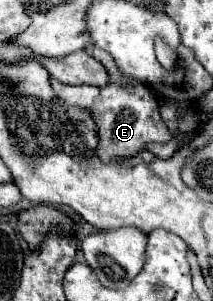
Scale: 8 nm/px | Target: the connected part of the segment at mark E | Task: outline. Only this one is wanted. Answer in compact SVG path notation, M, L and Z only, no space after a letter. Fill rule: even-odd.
M91 49L91 55L97 57L97 61L101 61L101 65L107 71L113 71L113 75L109 75L109 81L105 87L93 87L93 85L65 85L61 81L57 81L55 77L51 77L51 87L55 89L55 93L71 105L83 107L87 109L97 125L99 125L99 149L97 155L105 161L105 163L123 163L125 157L135 155L137 151L145 149L147 143L157 141L157 143L165 143L173 137L173 133L169 131L169 127L163 123L161 115L159 115L159 101L155 99L155 95L145 87L145 85L137 85L131 93L125 91L123 83L121 83L121 73L117 73L115 65L111 63L113 59L103 51L103 49Z

